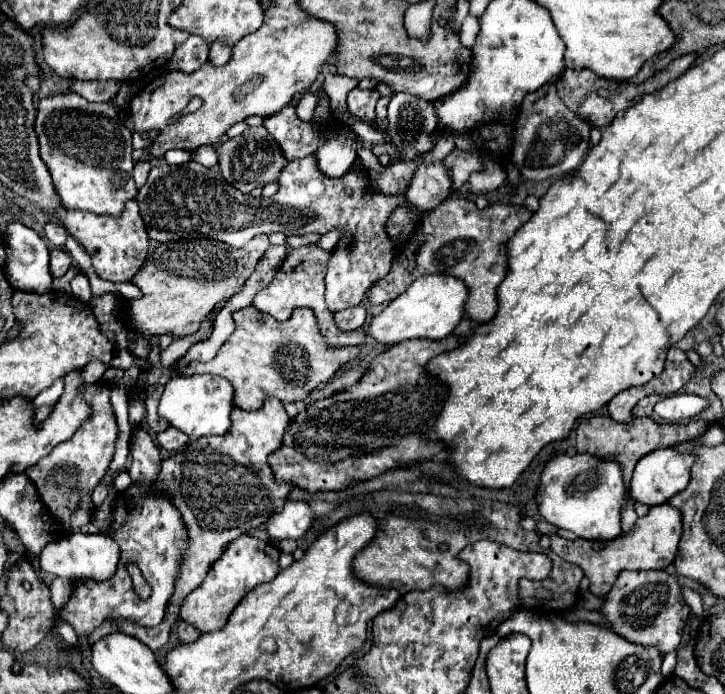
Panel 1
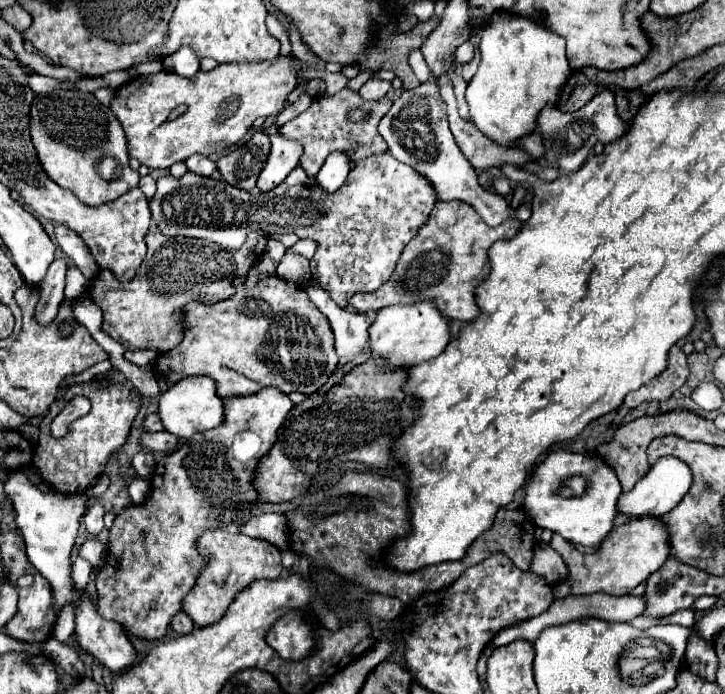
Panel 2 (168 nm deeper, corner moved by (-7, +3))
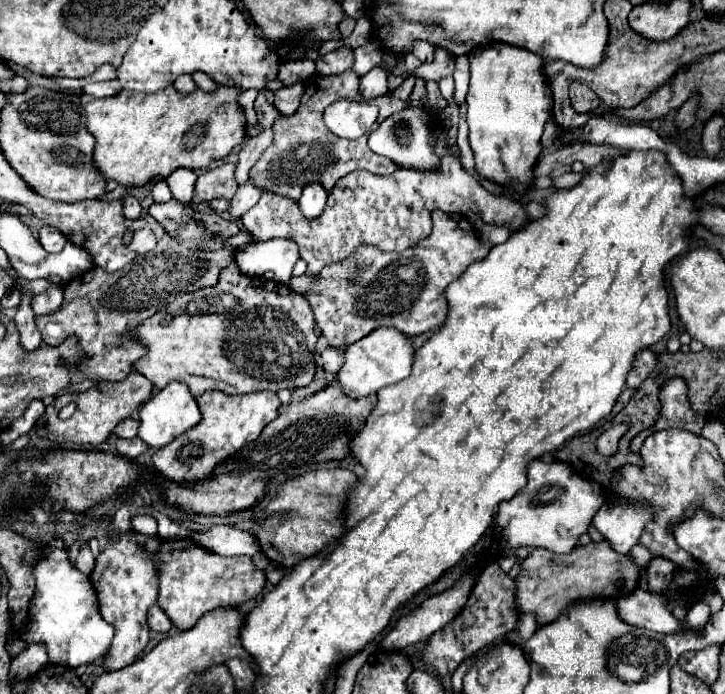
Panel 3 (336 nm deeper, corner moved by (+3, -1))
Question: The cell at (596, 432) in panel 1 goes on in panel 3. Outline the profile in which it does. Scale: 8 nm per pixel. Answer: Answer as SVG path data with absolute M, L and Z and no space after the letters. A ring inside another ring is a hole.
M669 378L665 386L659 390L659 402L661 402L661 416L657 418L655 426L641 432L631 441L631 450L639 452L641 444L645 439L663 428L681 428L693 434L699 434L703 428L703 414L693 412L689 406L689 396L687 396L687 386L683 378Z

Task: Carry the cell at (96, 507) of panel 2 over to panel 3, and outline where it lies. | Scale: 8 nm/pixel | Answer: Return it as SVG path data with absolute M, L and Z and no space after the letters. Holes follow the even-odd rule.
M81 548L79 556L77 556L77 560L75 560L75 568L81 570L85 576L89 576L91 570L93 570L93 562L95 562L95 558L93 558L91 550L89 550L89 548Z

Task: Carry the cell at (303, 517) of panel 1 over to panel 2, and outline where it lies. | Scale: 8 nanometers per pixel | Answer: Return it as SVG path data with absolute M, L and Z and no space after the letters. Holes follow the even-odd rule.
M285 514L255 516L241 526L241 532L251 538L267 540L281 550L287 548L287 516Z

